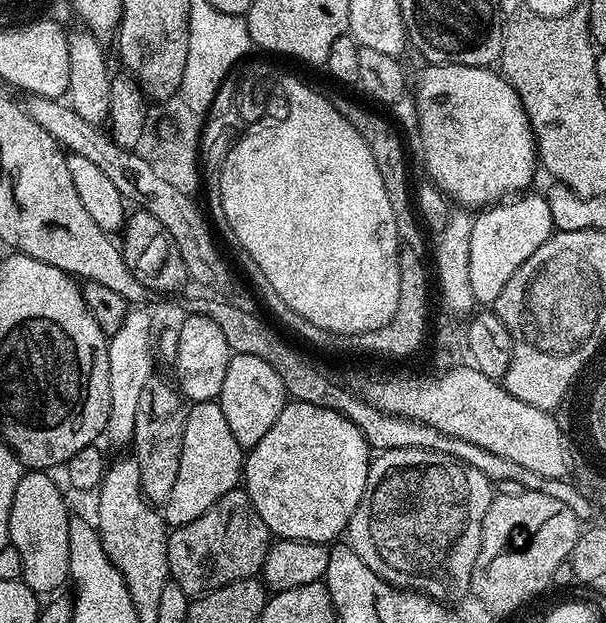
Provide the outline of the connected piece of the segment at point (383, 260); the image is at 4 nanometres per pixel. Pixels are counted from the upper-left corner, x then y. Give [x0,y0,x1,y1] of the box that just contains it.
[219,79,399,338]

